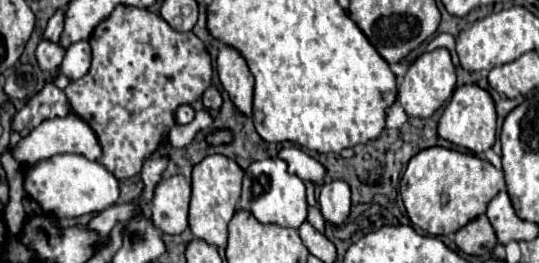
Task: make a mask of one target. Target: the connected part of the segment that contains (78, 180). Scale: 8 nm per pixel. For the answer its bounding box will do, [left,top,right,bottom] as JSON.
[24,154,120,218]

